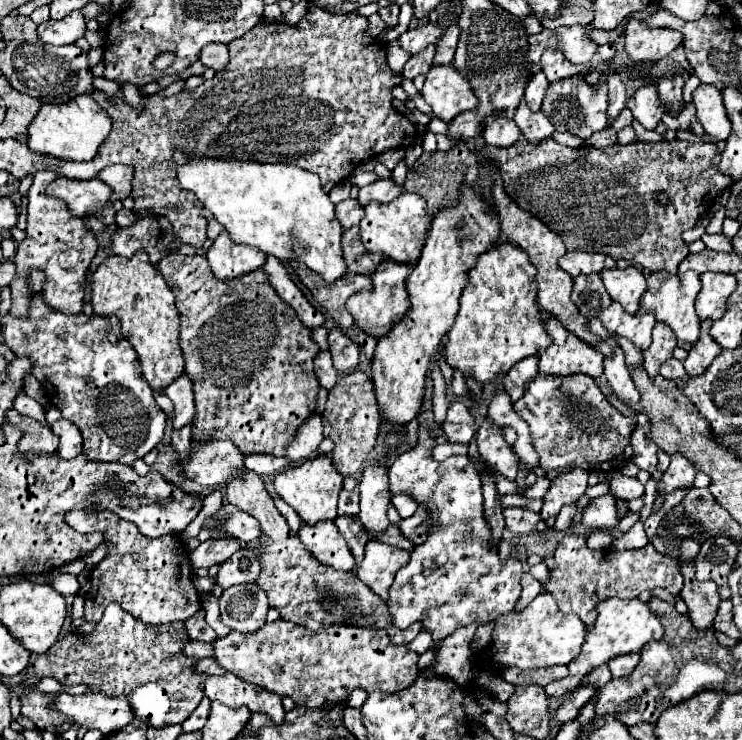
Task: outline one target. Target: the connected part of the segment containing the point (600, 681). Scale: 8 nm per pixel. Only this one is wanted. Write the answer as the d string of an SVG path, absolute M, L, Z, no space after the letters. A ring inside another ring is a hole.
M602 664L602 666L594 668L594 670L588 674L588 680L590 680L590 682L596 682L596 686L604 686L610 678L612 678L612 674L610 674L610 670L608 670L608 664Z

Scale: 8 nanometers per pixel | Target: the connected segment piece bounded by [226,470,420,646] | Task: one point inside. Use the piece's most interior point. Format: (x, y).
(304, 591)

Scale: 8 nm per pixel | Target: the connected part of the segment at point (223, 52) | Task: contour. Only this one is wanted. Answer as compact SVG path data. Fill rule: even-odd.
M212 44L212 46L206 46L200 54L200 62L206 66L206 68L212 68L216 72L224 70L226 64L228 64L230 56L228 56L228 46L224 44Z

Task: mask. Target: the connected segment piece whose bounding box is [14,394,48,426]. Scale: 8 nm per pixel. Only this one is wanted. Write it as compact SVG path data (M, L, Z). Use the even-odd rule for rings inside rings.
M20 394L20 396L14 400L14 408L16 408L20 414L30 416L30 418L38 420L40 424L48 426L46 418L44 418L44 408L42 408L34 398L30 398L30 396L26 396L26 394Z

